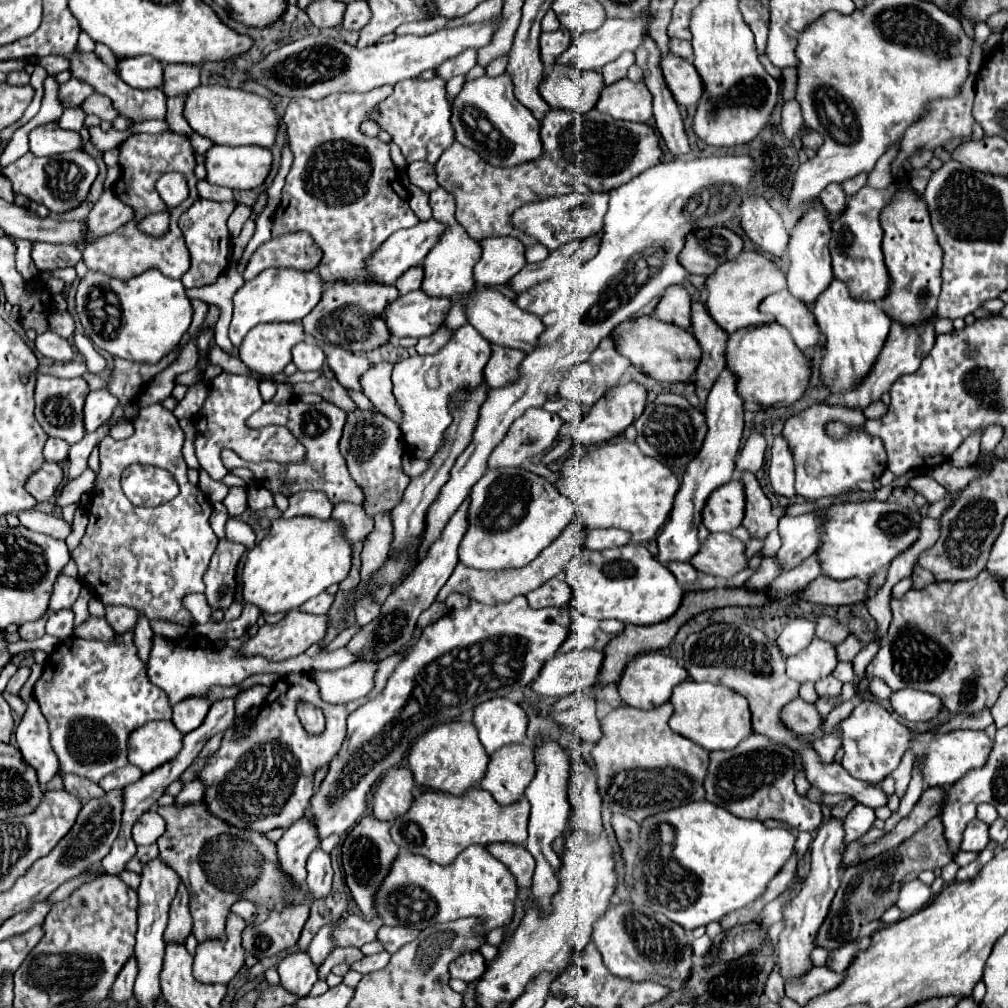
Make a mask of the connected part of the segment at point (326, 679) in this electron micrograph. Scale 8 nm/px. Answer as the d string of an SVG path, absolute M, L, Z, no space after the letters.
M355 662L347 668L319 672L311 670L311 680L319 686L319 694L327 704L347 704L351 700L359 700L367 696L373 688L377 664L361 664Z

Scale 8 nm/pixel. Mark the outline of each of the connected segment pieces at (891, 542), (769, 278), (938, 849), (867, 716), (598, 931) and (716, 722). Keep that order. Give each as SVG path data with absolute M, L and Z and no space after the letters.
M841 502L827 506L823 514L825 524L819 530L821 544L815 554L821 564L821 574L831 576L833 580L867 580L883 566L889 566L895 556L905 552L919 538L921 514L897 502Z
M741 252L737 260L725 262L713 276L707 278L705 306L709 314L713 316L713 320L717 320L717 324L725 328L725 332L733 334L745 326L759 326L759 324L775 322L771 314L759 312L759 304L769 294L779 292L783 288L787 288L785 272L773 260L765 258L759 252Z
M933 818L927 822L927 826L921 832L917 832L913 838L899 844L895 850L887 850L881 856L871 858L865 864L859 864L857 868L849 868L847 872L843 872L841 886L831 902L829 914L815 936L815 946L821 946L831 952L849 942L855 942L859 936L859 930L867 922L881 918L883 912L897 902L897 896L903 884L917 878L919 872L933 870L937 866L941 868L951 860L953 860L951 848L947 846L947 840L943 836L943 822L941 818Z
M861 700L853 712L839 724L841 740L845 756L841 760L843 768L857 780L863 782L881 782L887 774L897 768L901 756L909 748L909 740L913 736L903 724L899 724L879 702L875 700Z
M631 902L611 906L609 912L593 924L593 942L603 956L609 972L629 982L655 982L669 990L681 990L693 968L693 948L689 934L675 922L649 908L637 908Z
M693 680L681 682L671 696L671 704L675 706L675 712L669 720L669 726L699 744L705 750L733 750L741 740L745 740L753 730L751 730L751 712L747 706L747 700L717 684L699 684Z

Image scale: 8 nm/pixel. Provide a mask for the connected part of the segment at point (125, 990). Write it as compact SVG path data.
M131 956L125 966L121 968L115 984L113 984L113 1000L115 1002L125 1002L133 994L133 984L137 978L137 958Z

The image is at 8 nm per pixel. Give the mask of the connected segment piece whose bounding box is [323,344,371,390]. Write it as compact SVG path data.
M323 344L323 352L327 356L327 364L333 370L335 378L339 380L339 384L343 388L353 388L353 390L361 390L359 378L361 374L371 366L367 358L357 356L349 350L331 346L331 344Z

